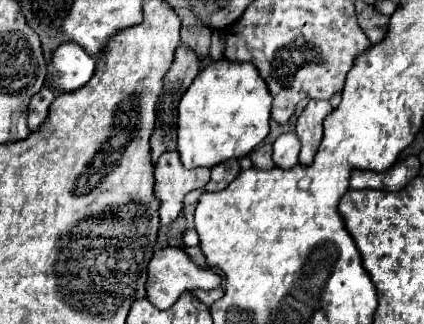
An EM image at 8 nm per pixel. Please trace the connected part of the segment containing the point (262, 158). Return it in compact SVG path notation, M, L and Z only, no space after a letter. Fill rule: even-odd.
M262 144L258 150L254 150L250 154L250 158L252 158L252 162L258 170L270 170L274 166L274 162L272 162L272 144Z

